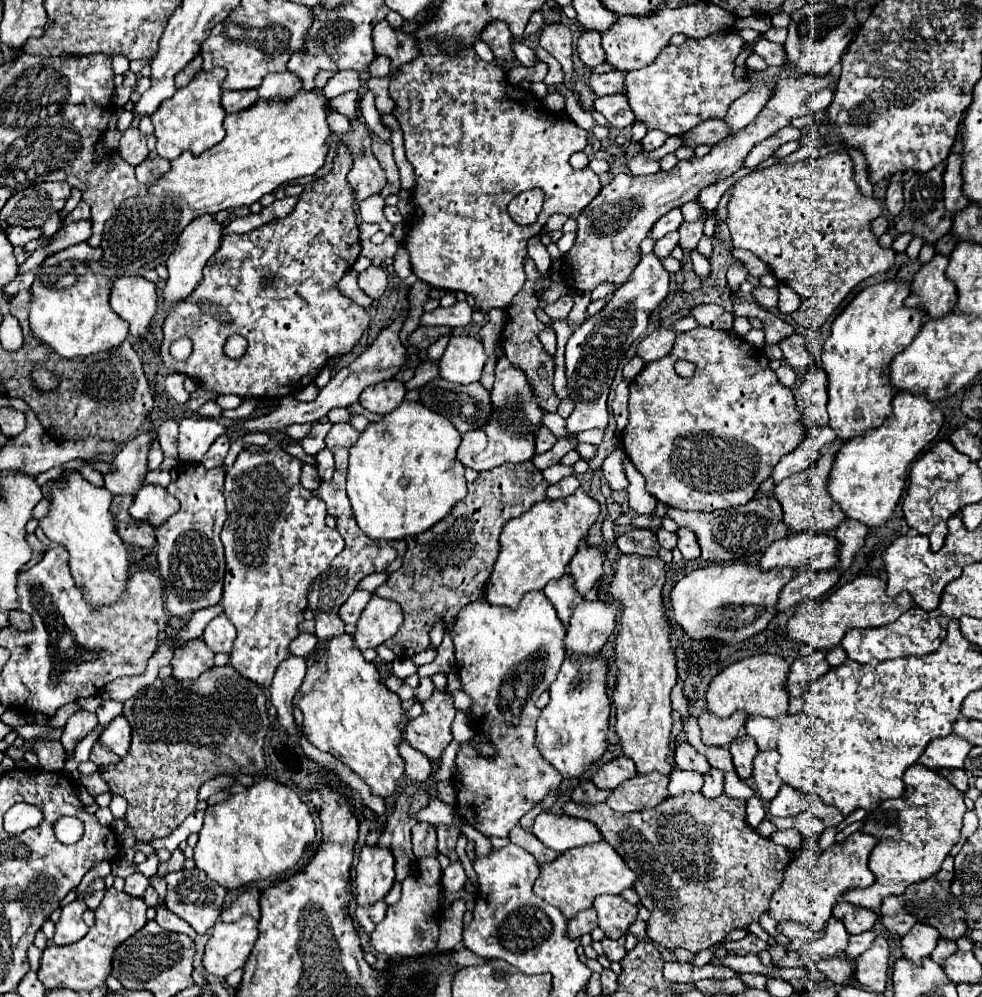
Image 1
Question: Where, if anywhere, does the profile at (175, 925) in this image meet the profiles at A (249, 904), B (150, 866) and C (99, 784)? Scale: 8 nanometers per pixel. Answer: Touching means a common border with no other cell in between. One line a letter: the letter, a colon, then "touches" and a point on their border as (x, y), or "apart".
A: apart
B: apart
C: apart

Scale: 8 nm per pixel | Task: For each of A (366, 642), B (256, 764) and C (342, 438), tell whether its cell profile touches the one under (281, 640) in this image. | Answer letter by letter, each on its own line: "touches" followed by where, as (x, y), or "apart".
A: apart
B: touches (247, 678)
C: touches (329, 565)

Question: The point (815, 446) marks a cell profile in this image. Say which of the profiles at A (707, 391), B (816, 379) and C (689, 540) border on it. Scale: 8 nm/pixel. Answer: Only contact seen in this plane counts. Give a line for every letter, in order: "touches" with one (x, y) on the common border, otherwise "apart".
A: touches (786, 454)
B: touches (817, 426)
C: apart

